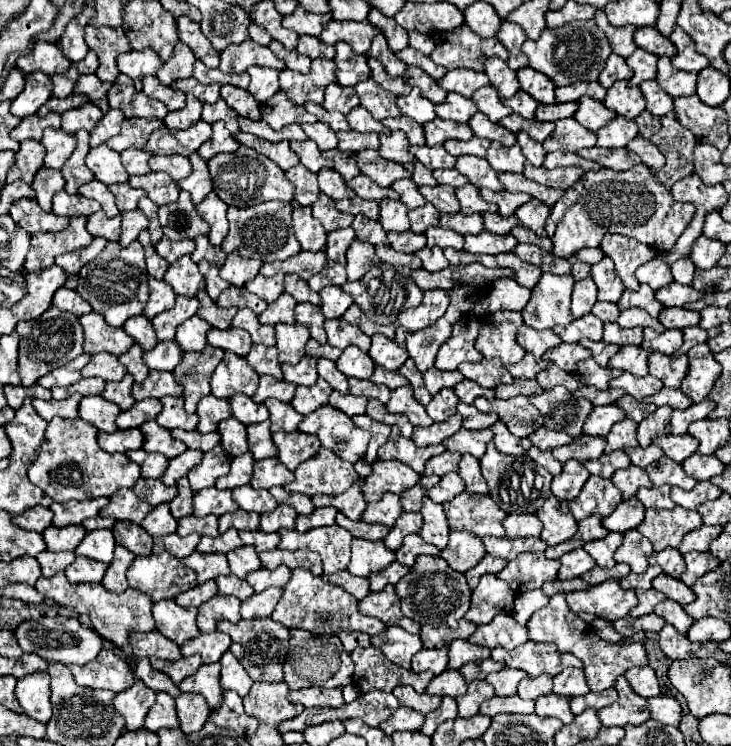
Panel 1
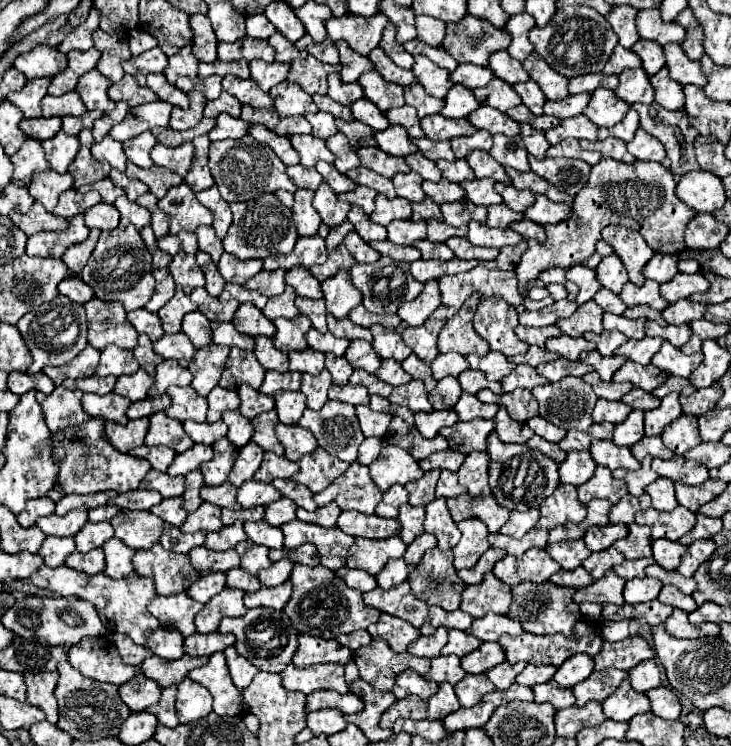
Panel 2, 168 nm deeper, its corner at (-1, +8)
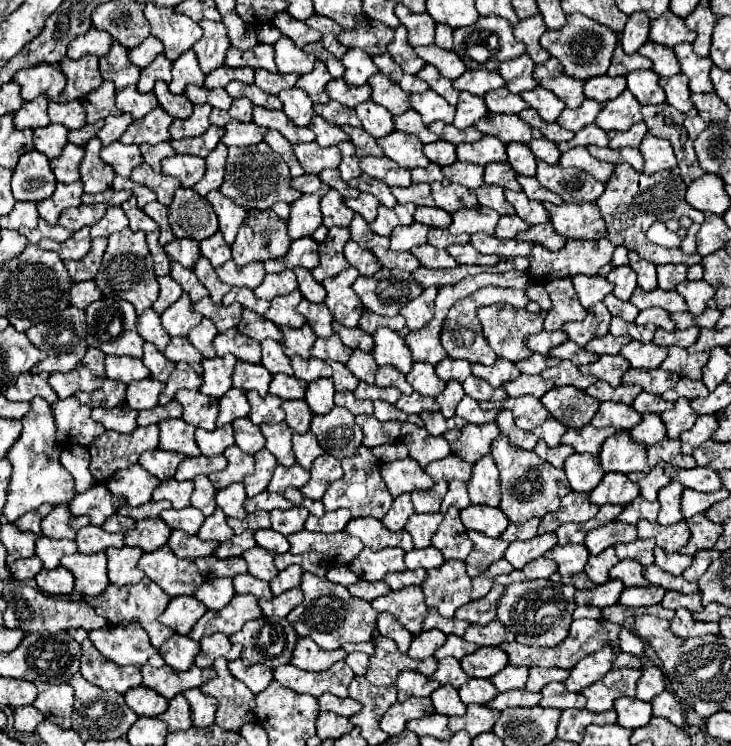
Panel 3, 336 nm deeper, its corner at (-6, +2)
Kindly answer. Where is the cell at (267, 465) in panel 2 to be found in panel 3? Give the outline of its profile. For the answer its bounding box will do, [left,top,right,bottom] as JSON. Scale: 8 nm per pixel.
[268,463,310,493]

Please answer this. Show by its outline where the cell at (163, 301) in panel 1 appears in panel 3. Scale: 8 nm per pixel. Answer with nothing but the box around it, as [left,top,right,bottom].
[152,275,182,315]

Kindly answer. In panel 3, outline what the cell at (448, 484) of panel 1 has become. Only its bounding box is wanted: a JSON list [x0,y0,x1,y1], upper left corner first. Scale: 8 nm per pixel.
[440,481,470,513]

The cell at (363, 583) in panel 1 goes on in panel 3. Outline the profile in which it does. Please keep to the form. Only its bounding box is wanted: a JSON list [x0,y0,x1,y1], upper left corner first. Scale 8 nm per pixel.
[348,579,390,601]

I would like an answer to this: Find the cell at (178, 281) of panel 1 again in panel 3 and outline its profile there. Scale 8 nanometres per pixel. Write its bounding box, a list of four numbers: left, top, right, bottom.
[170,263,208,301]

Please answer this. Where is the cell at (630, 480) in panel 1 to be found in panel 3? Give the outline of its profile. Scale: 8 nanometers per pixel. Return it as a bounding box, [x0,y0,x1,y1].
[628,463,670,501]

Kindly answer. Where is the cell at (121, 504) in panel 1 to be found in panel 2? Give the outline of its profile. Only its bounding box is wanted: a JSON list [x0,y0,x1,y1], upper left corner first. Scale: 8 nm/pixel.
[113,489,163,509]

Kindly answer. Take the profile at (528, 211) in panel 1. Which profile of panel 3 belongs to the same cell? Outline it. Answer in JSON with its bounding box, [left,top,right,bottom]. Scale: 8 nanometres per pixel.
[544,203,606,239]

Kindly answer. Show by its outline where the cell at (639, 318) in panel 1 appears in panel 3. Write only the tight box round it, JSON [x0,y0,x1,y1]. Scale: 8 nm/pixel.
[634,307,674,331]

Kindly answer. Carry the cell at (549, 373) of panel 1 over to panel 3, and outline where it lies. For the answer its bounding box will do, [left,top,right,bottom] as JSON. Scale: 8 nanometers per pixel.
[540,361,598,389]

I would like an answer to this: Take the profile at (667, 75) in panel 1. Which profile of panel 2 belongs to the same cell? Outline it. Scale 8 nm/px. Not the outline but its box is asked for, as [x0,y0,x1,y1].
[663,43,707,87]

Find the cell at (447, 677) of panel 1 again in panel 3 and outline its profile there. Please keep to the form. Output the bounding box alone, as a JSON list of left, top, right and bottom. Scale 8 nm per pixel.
[430,657,470,689]

